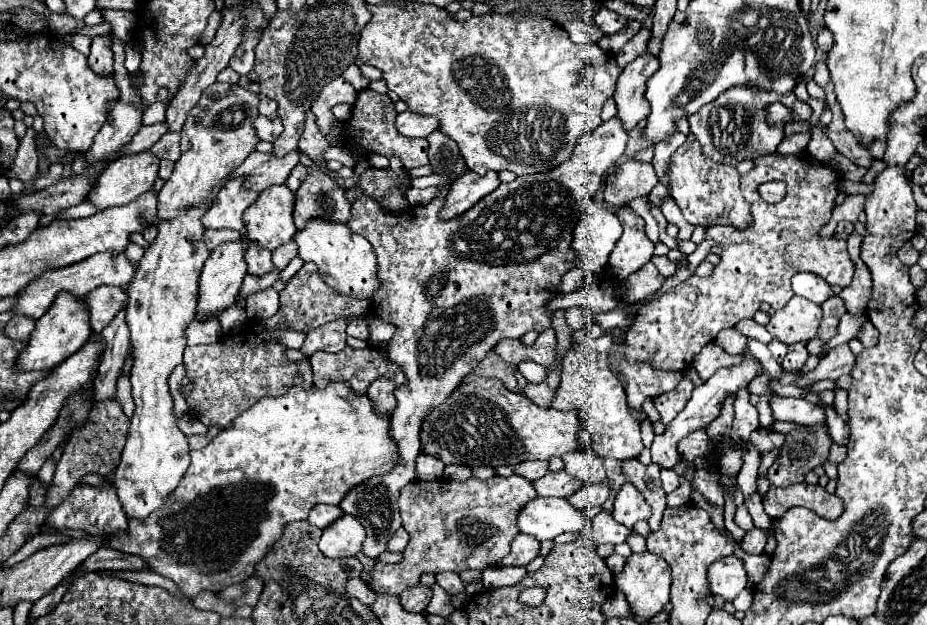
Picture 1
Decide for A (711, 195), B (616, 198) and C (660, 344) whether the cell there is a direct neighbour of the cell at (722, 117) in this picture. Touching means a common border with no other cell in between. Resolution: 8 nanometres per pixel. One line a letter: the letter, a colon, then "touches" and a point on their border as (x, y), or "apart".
A: touches (711, 158)
B: apart
C: touches (764, 155)

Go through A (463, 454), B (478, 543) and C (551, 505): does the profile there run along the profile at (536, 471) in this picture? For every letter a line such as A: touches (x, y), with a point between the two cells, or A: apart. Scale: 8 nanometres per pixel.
A: touches (521, 462)
B: touches (514, 474)
C: apart

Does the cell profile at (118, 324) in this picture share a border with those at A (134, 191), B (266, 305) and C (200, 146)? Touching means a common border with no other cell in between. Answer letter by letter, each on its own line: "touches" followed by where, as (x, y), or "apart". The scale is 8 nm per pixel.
A: apart
B: apart
C: touches (128, 326)

